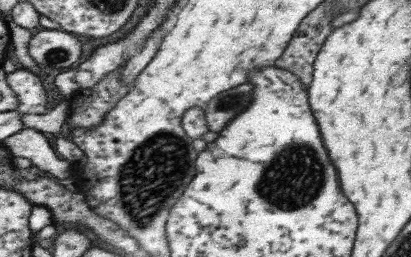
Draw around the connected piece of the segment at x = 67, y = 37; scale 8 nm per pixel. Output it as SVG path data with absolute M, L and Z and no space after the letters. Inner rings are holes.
M46 30L39 31L32 36L28 42L28 54L40 66L45 73L54 70L54 74L60 74L69 71L80 64L82 54L84 54L84 44L78 40L78 36L72 32L64 32L63 30Z

